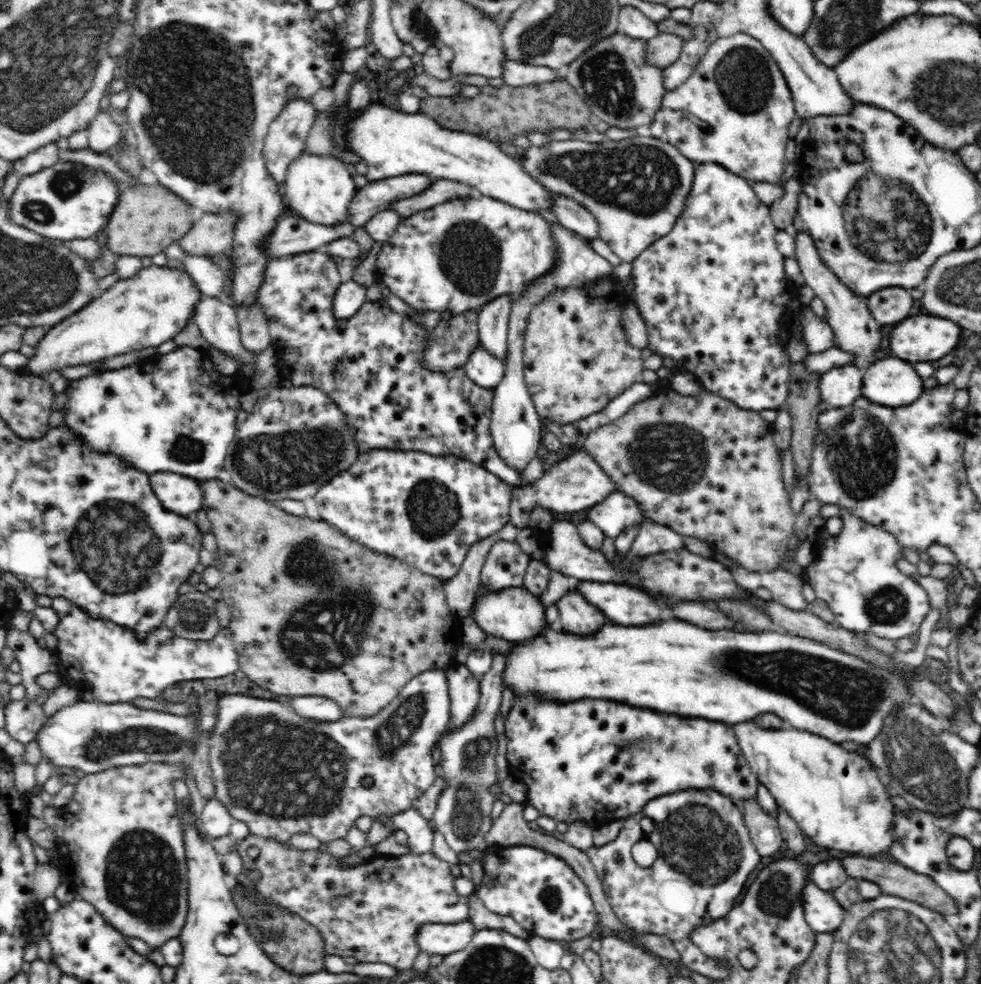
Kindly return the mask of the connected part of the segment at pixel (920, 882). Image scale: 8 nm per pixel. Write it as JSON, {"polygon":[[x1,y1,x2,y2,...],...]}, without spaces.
{"polygon":[[848,855,842,858,842,867,844,867,844,871,846,871,848,877,875,883,881,888,884,894,918,902,918,904,928,906,928,908,943,915,958,914,959,912,954,899,947,892,944,892,932,878,918,874,906,866,872,857]]}

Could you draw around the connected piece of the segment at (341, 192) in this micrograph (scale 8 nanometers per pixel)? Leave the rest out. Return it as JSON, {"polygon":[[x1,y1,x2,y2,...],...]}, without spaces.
{"polygon":[[308,152,294,159,286,171,281,191,286,207,296,216,308,222,334,226,348,218,348,205,358,188,343,161,330,156,318,156]]}

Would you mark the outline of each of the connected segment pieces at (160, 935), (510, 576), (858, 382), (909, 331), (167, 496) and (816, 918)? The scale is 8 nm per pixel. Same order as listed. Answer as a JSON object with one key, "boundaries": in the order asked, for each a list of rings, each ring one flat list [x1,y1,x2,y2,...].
{"boundaries":[[[146,762,141,765,115,766,103,771,90,774,86,773,83,778,75,784,74,794,71,802,63,810,63,817,66,819,64,835,56,843,55,851,58,852,59,873,69,881,77,898,89,902,92,907,106,919,106,922,116,930,122,932,122,935,129,938,138,938,148,943,152,949,162,947,168,940,180,937,182,927,186,922,189,904,188,896,188,868,187,858,185,855,186,845,184,845,184,831,174,789,172,788,173,780,184,780,182,769,187,767,188,763,178,762]],[[496,541,480,572,482,586,492,591,510,587,522,588,524,574,531,560,516,541]],[[845,365,821,374,820,399,831,408,850,406,862,397,862,370]],[[914,316,914,318,908,318,892,328,888,350,892,356,896,354,902,360,932,362,932,360,944,358,960,344,960,332,962,332,962,328,956,326,952,320,934,318,934,316]],[[154,472,148,478,164,508,186,517,193,517,195,512,202,510,204,495,195,478,174,472]],[[808,881,801,895,806,922,814,933,833,933,843,923,846,910,836,902,832,890,826,892]]]}

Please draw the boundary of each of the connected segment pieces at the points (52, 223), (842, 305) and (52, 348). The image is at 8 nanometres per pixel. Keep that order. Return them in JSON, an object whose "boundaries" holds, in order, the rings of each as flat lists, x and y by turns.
{"boundaries":[[[60,160,36,174,19,176,16,190,7,202,7,215,17,225,29,228,45,238,78,240,100,233,116,204,122,186,102,171,78,162]],[[796,232,794,238,796,243,795,258,798,261,805,284,825,304,826,319,824,321,828,324,834,345,846,353,852,353,856,357,856,363,859,360,866,362,868,358,876,358,877,351,883,346,882,334,880,334,880,325,867,309,865,299,842,284,834,272,826,266,818,254,813,238,808,233]],[[154,264,146,268,142,267,135,275,120,279,84,308,52,326,50,332,35,347,36,353,29,360,24,372,36,376,51,373,54,376,68,366,90,365,110,356,155,348,170,340,174,341,174,338,187,328,187,323,193,321,195,306,202,300,202,296,196,283,185,270,159,267]]]}

